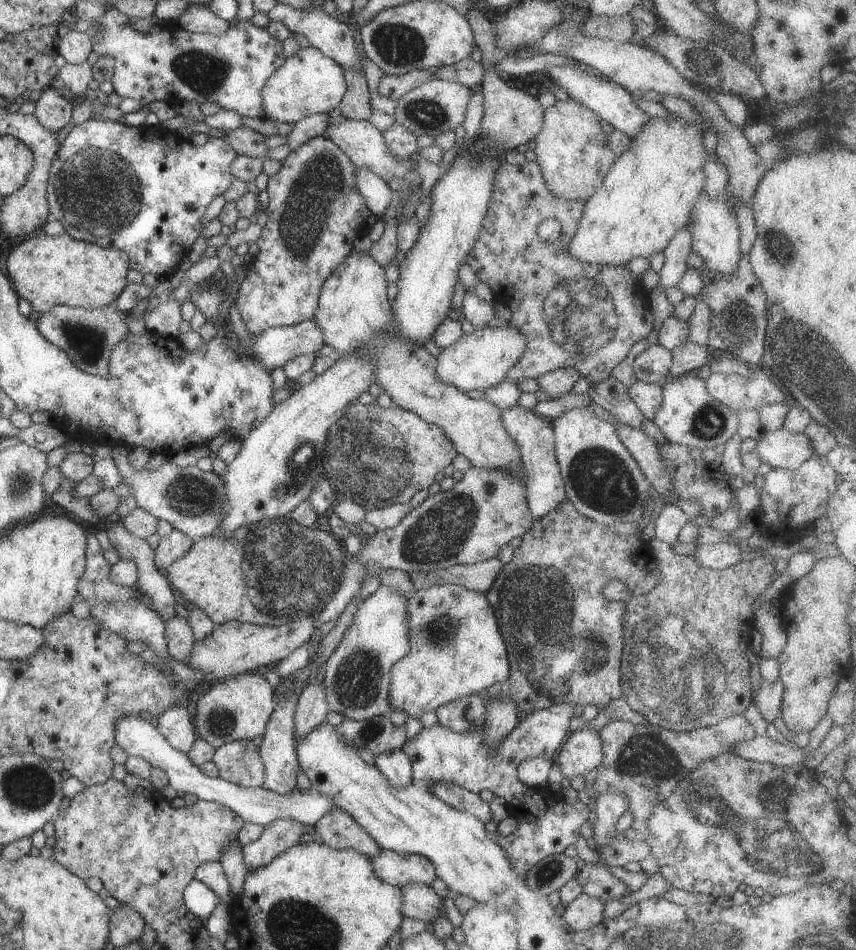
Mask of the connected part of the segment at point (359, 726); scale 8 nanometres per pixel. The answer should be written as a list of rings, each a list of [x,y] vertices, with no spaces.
[[[389,715],[358,721],[344,719],[337,727],[344,744],[352,746],[359,753],[367,748],[374,757],[400,750],[407,742],[406,725],[394,726]]]

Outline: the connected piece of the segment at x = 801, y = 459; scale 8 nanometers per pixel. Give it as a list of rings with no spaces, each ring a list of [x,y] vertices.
[[[783,428],[764,431],[752,451],[757,452],[763,463],[770,464],[774,469],[798,468],[815,454],[815,448],[806,433],[790,432]]]

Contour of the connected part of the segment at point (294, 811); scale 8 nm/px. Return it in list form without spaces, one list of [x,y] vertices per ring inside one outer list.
[[[130,714],[130,716],[118,718],[114,739],[128,756],[144,758],[144,760],[150,762],[152,767],[164,770],[168,774],[169,784],[177,791],[178,795],[192,793],[198,799],[222,804],[248,823],[264,827],[274,820],[282,819],[294,820],[302,825],[313,826],[326,812],[338,807],[338,804],[330,796],[320,794],[320,792],[312,789],[304,792],[296,790],[292,794],[284,796],[262,787],[242,788],[219,777],[208,777],[206,774],[202,774],[199,767],[189,760],[186,753],[173,748],[157,728],[152,726],[150,721],[143,720],[139,714]]]

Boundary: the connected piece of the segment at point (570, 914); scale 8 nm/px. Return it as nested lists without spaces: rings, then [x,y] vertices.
[[[580,894],[565,907],[566,910],[561,918],[573,931],[589,930],[604,919],[605,904],[588,894]]]

